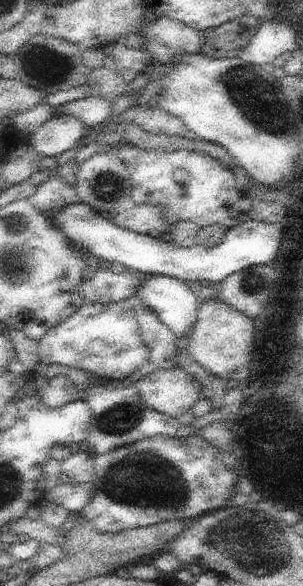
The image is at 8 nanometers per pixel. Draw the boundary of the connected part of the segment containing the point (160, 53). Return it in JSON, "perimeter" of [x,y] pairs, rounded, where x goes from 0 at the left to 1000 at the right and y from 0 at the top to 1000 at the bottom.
{"perimeter":[[[525,27],[505,39],[485,44],[479,58],[479,84],[492,85],[512,101],[515,111],[578,108],[578,101],[604,96],[614,104],[611,92],[657,92],[677,70],[673,56],[663,51],[624,46],[614,39],[551,27]]]}

